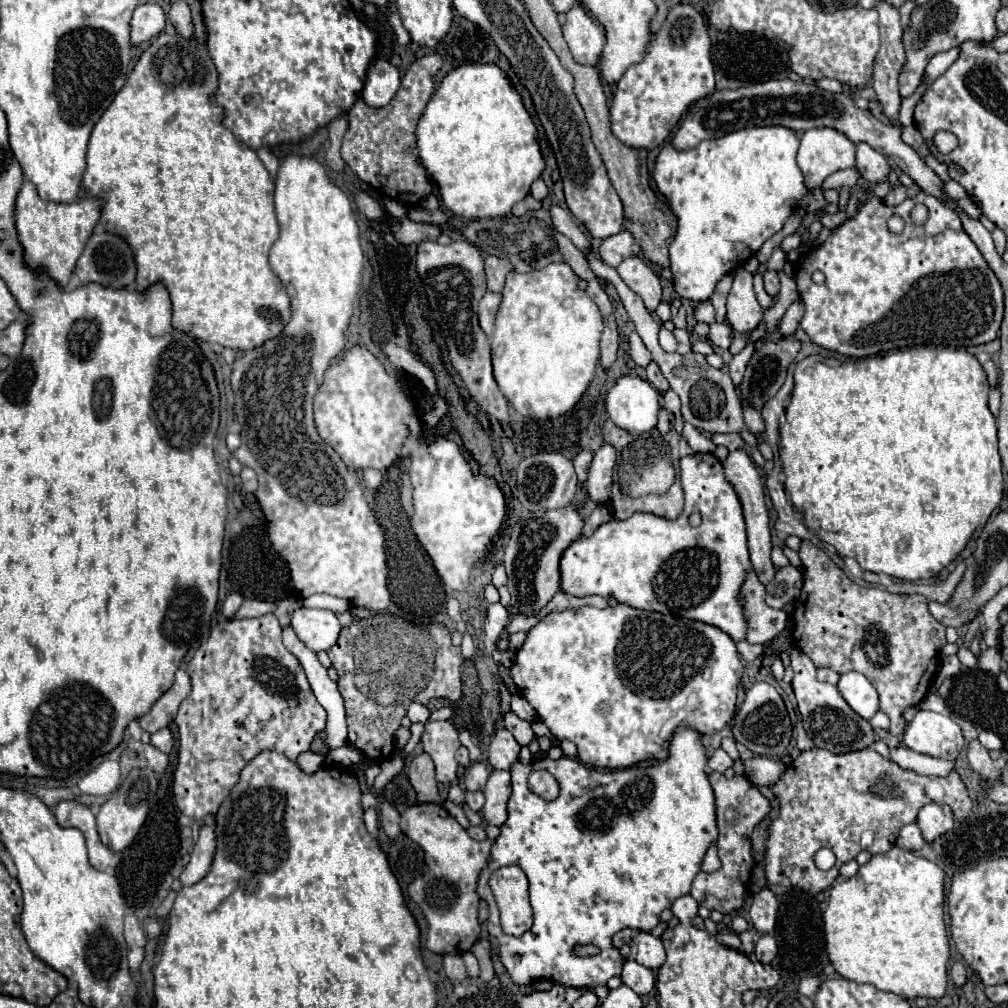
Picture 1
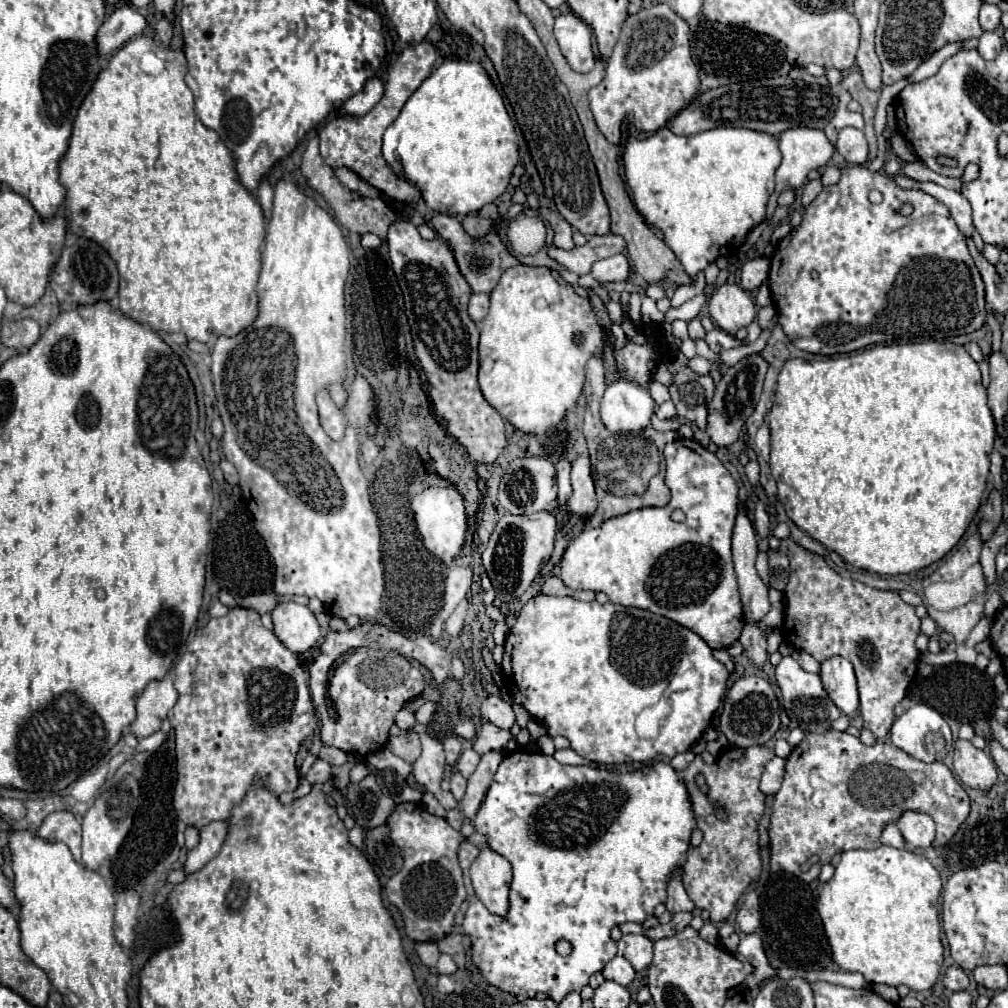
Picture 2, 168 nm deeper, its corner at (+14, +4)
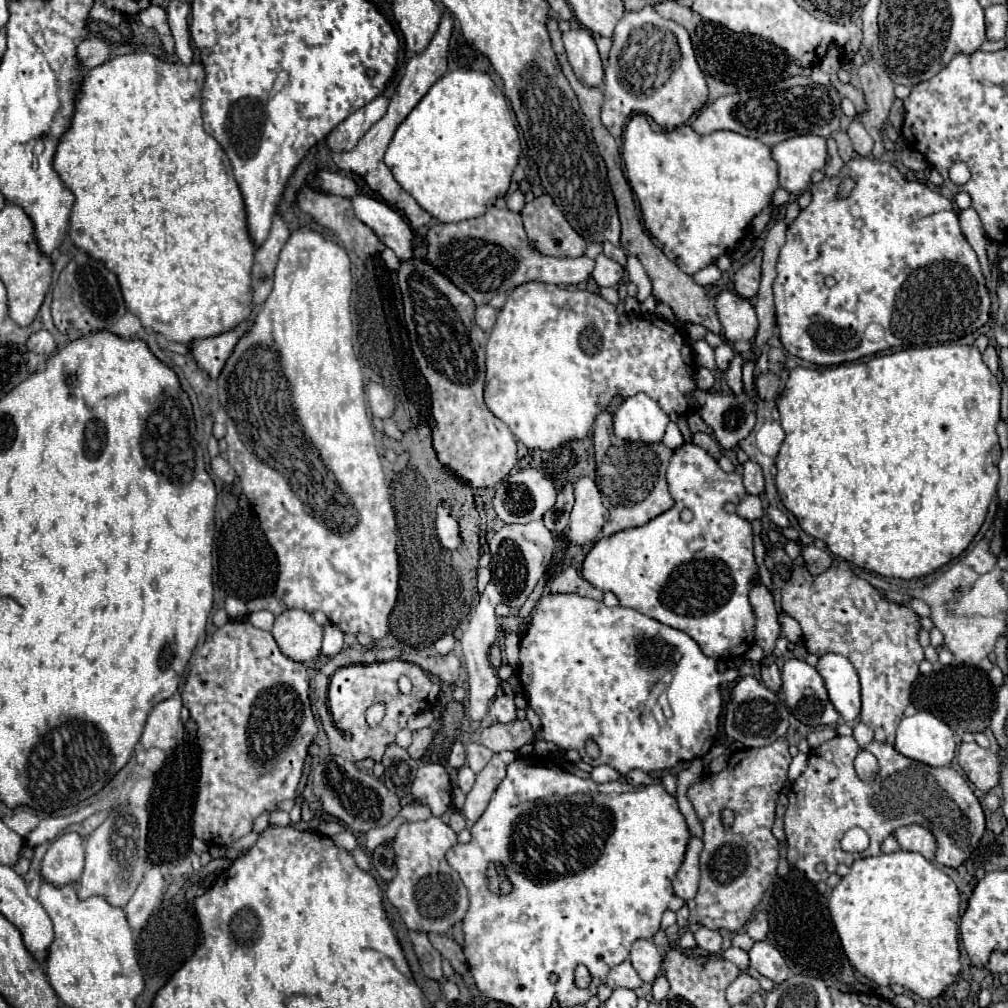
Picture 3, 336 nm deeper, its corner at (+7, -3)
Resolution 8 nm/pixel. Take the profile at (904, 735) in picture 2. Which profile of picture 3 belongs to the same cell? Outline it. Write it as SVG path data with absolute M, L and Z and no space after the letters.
M919 711L913 717L905 717L897 727L895 749L915 761L931 767L951 765L955 757L953 731L935 715Z

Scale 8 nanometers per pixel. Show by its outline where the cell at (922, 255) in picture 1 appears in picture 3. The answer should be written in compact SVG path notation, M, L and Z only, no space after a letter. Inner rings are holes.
M855 157L851 161L847 161L839 175L835 177L825 177L819 183L811 185L811 193L813 193L813 201L809 207L801 209L799 217L787 227L787 243L783 245L779 259L777 259L777 277L773 281L773 297L775 297L775 315L779 315L777 319L777 327L779 327L779 339L781 345L785 347L787 353L801 357L805 361L817 363L817 365L839 365L845 361L857 361L865 355L873 355L877 351L883 349L891 349L891 347L927 347L927 345L939 345L939 343L947 343L947 341L955 341L963 335L969 335L973 331L977 331L981 325L985 325L989 321L989 311L991 311L991 297L989 291L985 287L985 277L981 275L979 269L979 261L977 255L973 251L973 247L967 243L959 221L957 221L957 211L953 207L953 203L943 197L941 193L933 191L931 187L927 187L925 183L911 183L907 181L899 169L887 161L877 161L877 159L869 159L869 157ZM845 175L853 175L855 177L855 189L847 199L839 199L837 197L837 189L839 183ZM831 275L835 277L837 285L835 287L827 287L825 285L825 277ZM869 323L879 323L885 329L885 337L879 343L871 343L869 339L865 339L865 327Z

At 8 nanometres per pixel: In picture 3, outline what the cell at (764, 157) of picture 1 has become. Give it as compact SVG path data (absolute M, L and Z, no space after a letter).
M633 115L623 131L623 161L647 231L663 245L665 257L675 261L687 275L695 275L713 263L715 257L731 253L745 237L749 221L769 205L773 191L779 187L771 149L759 139L733 131L699 135L691 125L679 125L673 131L653 131L645 115Z

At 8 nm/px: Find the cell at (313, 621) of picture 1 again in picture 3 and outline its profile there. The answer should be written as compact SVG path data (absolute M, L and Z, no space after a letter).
M289 609L277 615L271 635L275 637L281 653L293 661L307 663L321 653L323 627L319 627L307 611Z

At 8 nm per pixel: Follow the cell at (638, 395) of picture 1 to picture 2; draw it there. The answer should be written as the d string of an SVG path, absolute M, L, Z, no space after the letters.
M616 380L604 392L600 416L610 432L638 432L650 424L654 406L648 390L628 380Z

